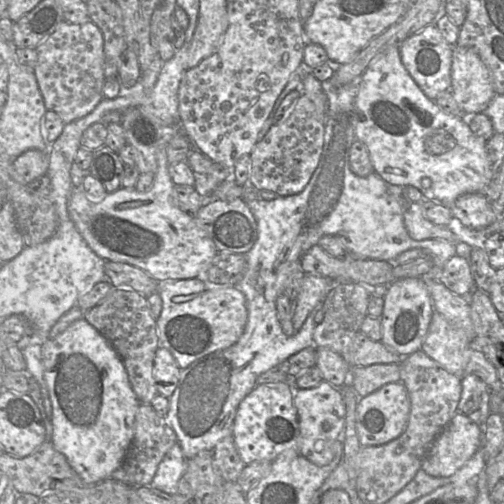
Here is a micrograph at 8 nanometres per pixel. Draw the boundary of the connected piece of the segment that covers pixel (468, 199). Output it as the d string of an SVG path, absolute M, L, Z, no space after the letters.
M465 193L450 208L452 216L471 229L481 229L494 223L494 214L484 193Z

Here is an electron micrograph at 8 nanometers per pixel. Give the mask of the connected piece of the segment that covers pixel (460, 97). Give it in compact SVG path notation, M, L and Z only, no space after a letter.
M453 46L451 88L466 116L482 113L495 95L489 70L473 51Z

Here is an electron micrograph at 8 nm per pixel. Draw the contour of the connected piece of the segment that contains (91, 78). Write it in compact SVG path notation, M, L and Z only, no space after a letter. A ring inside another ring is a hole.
M62 21L55 31L35 48L37 62L34 66L34 74L45 108L57 113L64 124L69 124L85 117L104 99L102 90L106 78L104 76L103 45L102 32L92 21L83 24Z

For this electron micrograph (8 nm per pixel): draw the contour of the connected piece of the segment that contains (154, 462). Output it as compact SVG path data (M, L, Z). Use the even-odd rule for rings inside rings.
M140 403L135 415L134 434L122 463L132 486L149 486L159 463L172 446L178 443L174 430L165 423L150 404Z

